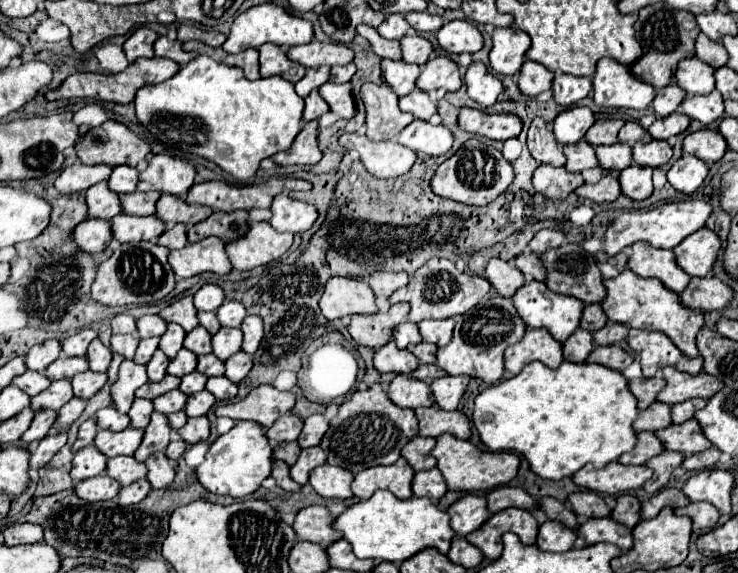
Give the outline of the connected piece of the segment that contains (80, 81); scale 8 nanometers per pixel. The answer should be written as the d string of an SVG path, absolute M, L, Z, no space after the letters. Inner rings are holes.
M139 58L133 64L129 64L123 72L119 74L95 74L95 72L81 72L73 74L63 80L63 84L55 90L49 90L45 94L47 100L65 100L65 98L93 98L93 100L103 100L103 102L117 102L117 104L129 104L135 100L135 94L141 86L145 84L159 84L169 80L175 72L179 70L179 64L169 60L169 58Z

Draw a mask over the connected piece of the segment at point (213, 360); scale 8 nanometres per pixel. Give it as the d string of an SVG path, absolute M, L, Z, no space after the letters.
M205 354L205 356L199 356L197 370L207 374L207 376L223 376L225 374L225 362L221 362L215 354Z

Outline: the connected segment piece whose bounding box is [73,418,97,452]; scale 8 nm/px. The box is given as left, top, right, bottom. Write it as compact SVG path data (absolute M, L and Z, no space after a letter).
M95 418L85 420L85 422L79 426L79 436L77 436L77 442L73 444L73 452L89 446L89 444L93 442L95 434L97 434L97 420L95 420Z

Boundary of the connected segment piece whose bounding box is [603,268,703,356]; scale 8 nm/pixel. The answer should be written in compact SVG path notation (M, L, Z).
M625 268L617 278L605 280L607 296L603 300L603 310L609 320L613 322L623 322L631 328L639 330L659 330L671 338L677 348L687 354L687 356L697 356L697 346L695 346L695 336L703 328L703 312L687 308L679 294L673 290L667 290L657 278L641 278L629 268Z

